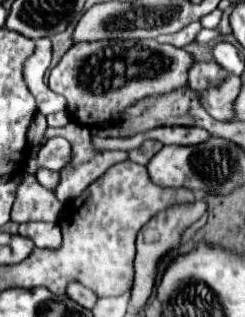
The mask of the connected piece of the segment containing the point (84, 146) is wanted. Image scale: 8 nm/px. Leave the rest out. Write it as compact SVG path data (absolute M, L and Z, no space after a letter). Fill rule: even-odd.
M71 121L69 125L65 127L47 127L44 139L50 139L54 136L65 137L67 141L71 141L71 161L59 171L59 183L55 187L55 197L65 203L69 199L75 199L77 195L81 195L81 191L85 191L85 187L89 187L95 179L99 179L111 165L119 163L119 161L125 161L127 159L127 153L125 151L95 151L91 147L91 141L89 141L89 129L85 125L79 125L75 121Z

